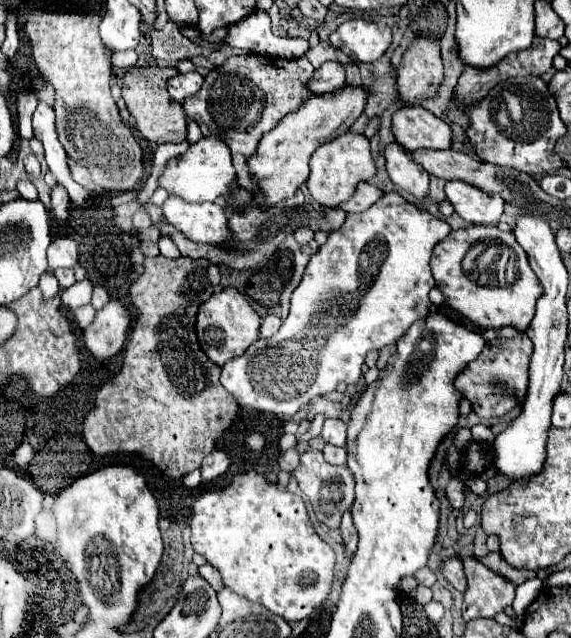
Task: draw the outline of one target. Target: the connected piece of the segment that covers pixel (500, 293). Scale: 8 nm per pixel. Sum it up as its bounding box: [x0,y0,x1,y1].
[431,224,543,330]

